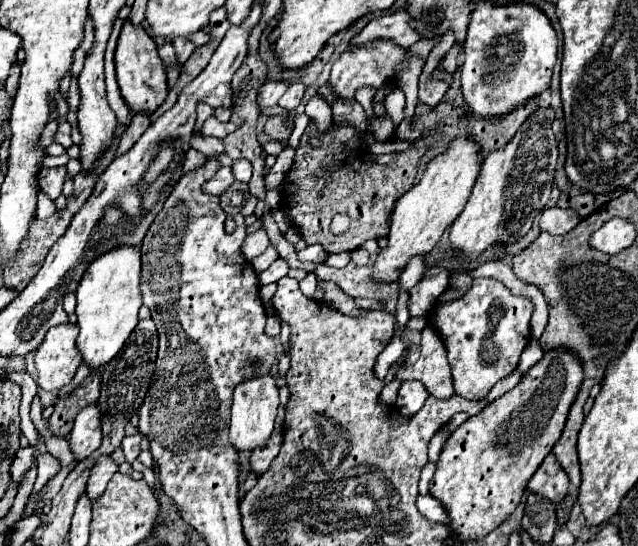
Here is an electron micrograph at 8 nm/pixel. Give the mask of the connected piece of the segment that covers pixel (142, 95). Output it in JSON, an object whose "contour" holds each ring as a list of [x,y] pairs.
{"contour":[[[124,23],[118,47],[116,47],[116,77],[122,99],[126,101],[132,113],[146,113],[152,115],[168,97],[168,83],[166,83],[166,69],[162,59],[158,57],[156,43],[148,37],[142,27],[134,27],[132,23]]]}

